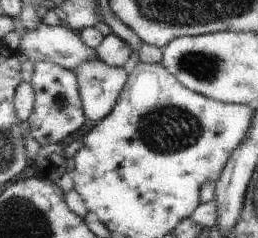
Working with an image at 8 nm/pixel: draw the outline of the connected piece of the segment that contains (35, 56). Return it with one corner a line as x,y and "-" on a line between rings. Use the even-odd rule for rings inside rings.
40,23
38,28
31,31
26,30
21,38
21,50
32,63
40,61
51,62
73,71
77,66
85,62
100,60
97,52
85,44
80,36
80,32
77,32
65,23
55,26

